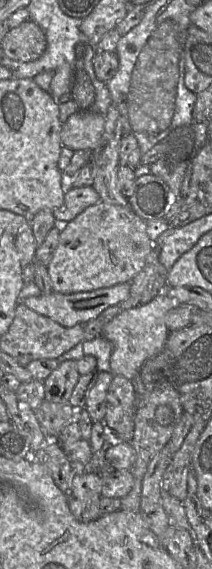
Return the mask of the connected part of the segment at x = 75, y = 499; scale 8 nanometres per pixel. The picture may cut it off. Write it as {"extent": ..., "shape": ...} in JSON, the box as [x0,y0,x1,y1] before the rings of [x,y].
{"extent":[67,471,101,522],"shape":[[[75,471],[67,498],[70,511],[78,521],[89,522],[100,517],[101,488],[100,473]]]}

